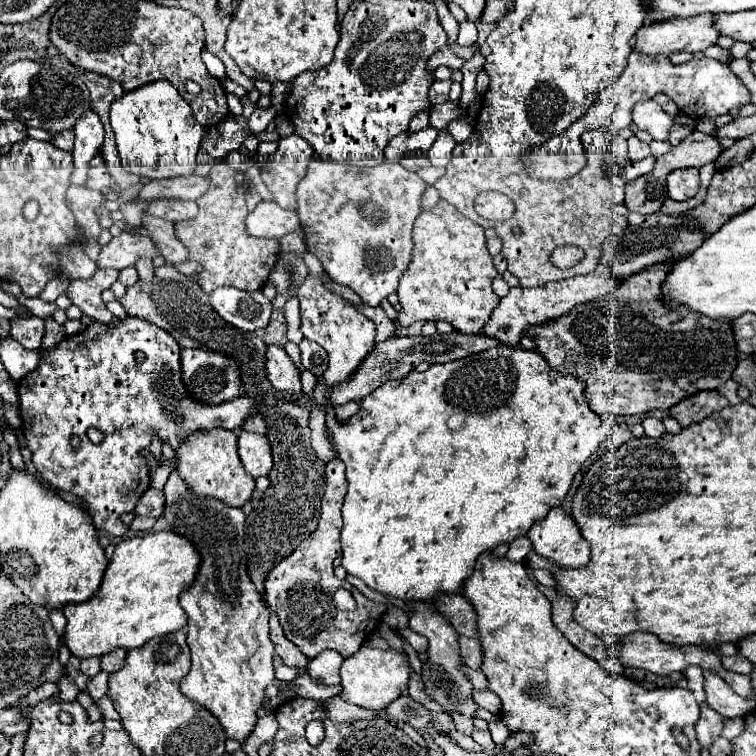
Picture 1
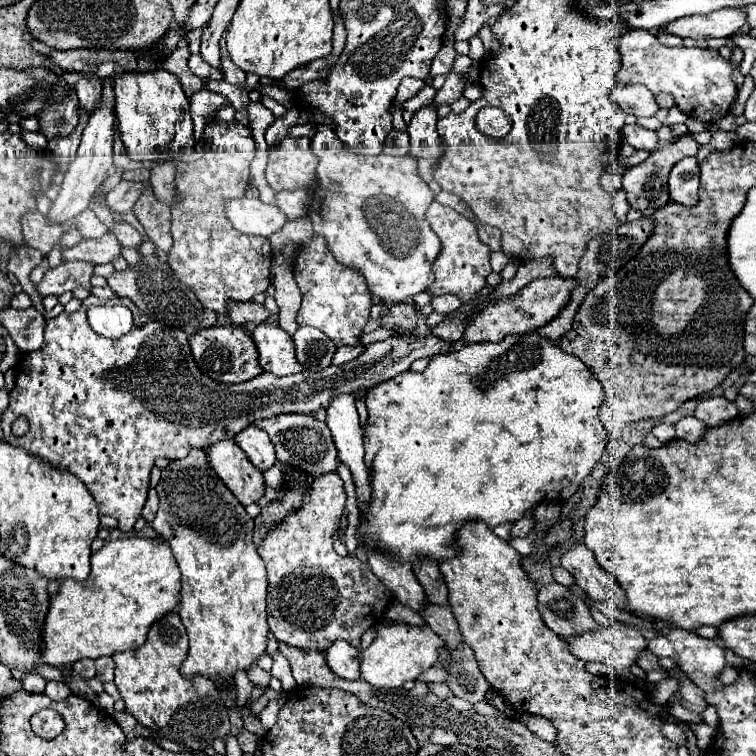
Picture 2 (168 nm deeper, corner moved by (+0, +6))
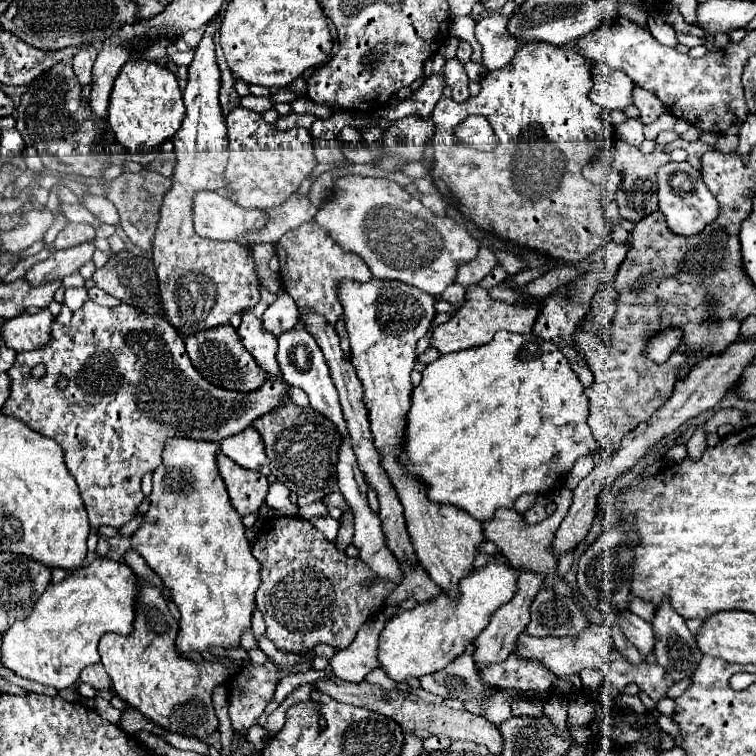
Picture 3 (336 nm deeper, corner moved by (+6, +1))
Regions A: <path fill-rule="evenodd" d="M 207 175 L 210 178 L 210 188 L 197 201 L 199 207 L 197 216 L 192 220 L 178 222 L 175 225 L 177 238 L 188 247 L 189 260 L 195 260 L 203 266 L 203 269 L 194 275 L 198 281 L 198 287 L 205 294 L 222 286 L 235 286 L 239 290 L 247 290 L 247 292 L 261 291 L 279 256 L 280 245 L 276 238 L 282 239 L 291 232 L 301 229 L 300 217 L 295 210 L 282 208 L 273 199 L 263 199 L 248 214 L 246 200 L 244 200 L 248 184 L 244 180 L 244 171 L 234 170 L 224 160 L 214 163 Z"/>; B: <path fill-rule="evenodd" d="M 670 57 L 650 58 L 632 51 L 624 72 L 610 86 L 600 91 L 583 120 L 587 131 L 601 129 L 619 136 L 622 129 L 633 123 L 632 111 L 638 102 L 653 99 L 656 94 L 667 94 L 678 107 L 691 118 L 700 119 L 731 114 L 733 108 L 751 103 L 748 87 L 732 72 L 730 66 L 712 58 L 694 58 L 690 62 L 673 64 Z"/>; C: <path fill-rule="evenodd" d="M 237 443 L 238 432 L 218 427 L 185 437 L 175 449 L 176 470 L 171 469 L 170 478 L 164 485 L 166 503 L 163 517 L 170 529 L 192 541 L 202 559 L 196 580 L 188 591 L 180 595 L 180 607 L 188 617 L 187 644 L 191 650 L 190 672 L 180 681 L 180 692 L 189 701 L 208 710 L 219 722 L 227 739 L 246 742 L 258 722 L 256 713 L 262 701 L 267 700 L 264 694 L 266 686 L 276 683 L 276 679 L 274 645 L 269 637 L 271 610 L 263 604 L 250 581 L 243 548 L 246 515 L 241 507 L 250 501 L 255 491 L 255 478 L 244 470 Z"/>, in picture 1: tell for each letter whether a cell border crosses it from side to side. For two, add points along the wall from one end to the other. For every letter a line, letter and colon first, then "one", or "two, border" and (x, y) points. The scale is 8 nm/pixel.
A: two, border (248, 214), (245, 218), (245, 225), (250, 233), (260, 237), (275, 238)
B: one
C: two, border (176, 470), (184, 484), (197, 495), (219, 499), (229, 505), (240, 507)

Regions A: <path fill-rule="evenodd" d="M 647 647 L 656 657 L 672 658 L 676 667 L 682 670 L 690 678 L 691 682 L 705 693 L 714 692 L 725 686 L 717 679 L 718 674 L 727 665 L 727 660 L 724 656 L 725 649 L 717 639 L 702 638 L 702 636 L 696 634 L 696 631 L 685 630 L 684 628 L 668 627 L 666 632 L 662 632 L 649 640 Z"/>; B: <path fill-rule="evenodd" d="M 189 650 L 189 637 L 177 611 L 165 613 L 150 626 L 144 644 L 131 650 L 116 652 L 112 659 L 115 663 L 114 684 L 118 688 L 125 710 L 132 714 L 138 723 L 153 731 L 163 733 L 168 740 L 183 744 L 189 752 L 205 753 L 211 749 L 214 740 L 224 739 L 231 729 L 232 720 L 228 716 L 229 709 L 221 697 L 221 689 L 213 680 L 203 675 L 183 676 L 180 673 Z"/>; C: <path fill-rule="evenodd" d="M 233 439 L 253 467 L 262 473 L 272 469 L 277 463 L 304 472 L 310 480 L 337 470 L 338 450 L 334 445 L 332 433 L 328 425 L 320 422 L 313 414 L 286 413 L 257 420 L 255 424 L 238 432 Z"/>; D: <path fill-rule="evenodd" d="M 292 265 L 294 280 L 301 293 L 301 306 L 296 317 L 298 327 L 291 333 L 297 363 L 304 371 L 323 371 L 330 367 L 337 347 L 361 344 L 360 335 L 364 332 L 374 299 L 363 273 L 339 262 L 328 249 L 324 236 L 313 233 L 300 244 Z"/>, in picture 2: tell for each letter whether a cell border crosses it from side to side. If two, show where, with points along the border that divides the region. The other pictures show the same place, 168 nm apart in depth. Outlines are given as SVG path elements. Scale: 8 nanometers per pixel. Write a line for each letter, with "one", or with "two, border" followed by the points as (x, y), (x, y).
A: one
B: one
C: two, border (254, 424), (268, 436), (274, 446), (277, 462)
D: two, border (298, 327), (305, 325), (313, 326), (319, 329), (337, 346)

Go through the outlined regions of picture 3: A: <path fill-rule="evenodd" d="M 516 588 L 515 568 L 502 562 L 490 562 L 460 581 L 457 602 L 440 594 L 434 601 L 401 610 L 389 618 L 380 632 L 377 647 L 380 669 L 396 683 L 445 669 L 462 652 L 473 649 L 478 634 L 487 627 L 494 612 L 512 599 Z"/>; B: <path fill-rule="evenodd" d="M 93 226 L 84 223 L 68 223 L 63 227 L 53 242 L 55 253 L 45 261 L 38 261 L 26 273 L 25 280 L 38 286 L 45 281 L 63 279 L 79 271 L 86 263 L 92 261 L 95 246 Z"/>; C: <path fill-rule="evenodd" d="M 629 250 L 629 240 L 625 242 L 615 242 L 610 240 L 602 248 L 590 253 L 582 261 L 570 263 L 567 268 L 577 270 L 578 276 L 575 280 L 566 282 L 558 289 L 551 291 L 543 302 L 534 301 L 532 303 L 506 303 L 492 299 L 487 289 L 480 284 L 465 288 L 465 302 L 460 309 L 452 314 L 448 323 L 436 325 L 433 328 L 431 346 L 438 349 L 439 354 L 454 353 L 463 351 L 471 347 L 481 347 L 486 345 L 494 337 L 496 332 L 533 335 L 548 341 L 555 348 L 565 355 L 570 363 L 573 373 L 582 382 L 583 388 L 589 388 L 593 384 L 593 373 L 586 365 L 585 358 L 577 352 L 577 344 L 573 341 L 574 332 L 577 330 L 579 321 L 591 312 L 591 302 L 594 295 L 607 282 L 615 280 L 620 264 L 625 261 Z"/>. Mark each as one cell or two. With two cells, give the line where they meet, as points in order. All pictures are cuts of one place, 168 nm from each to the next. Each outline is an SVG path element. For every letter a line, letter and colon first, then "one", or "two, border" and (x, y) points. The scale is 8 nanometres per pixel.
A: one
B: two, border (94, 240), (88, 240), (56, 250)
C: two, border (542, 303), (531, 327), (532, 331)

